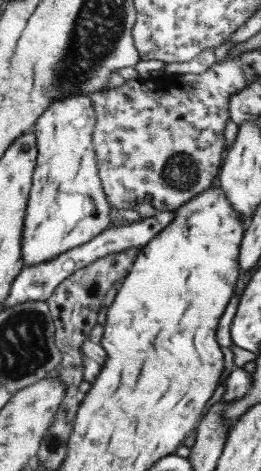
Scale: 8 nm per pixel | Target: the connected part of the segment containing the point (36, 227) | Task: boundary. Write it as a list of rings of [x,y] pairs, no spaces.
[[[67,95],[53,99],[31,127],[36,139],[37,156],[31,174],[21,235],[21,260],[23,267],[48,261],[73,247],[90,241],[96,234],[111,225],[109,204],[97,176],[92,130],[95,122],[94,108],[87,95]]]

